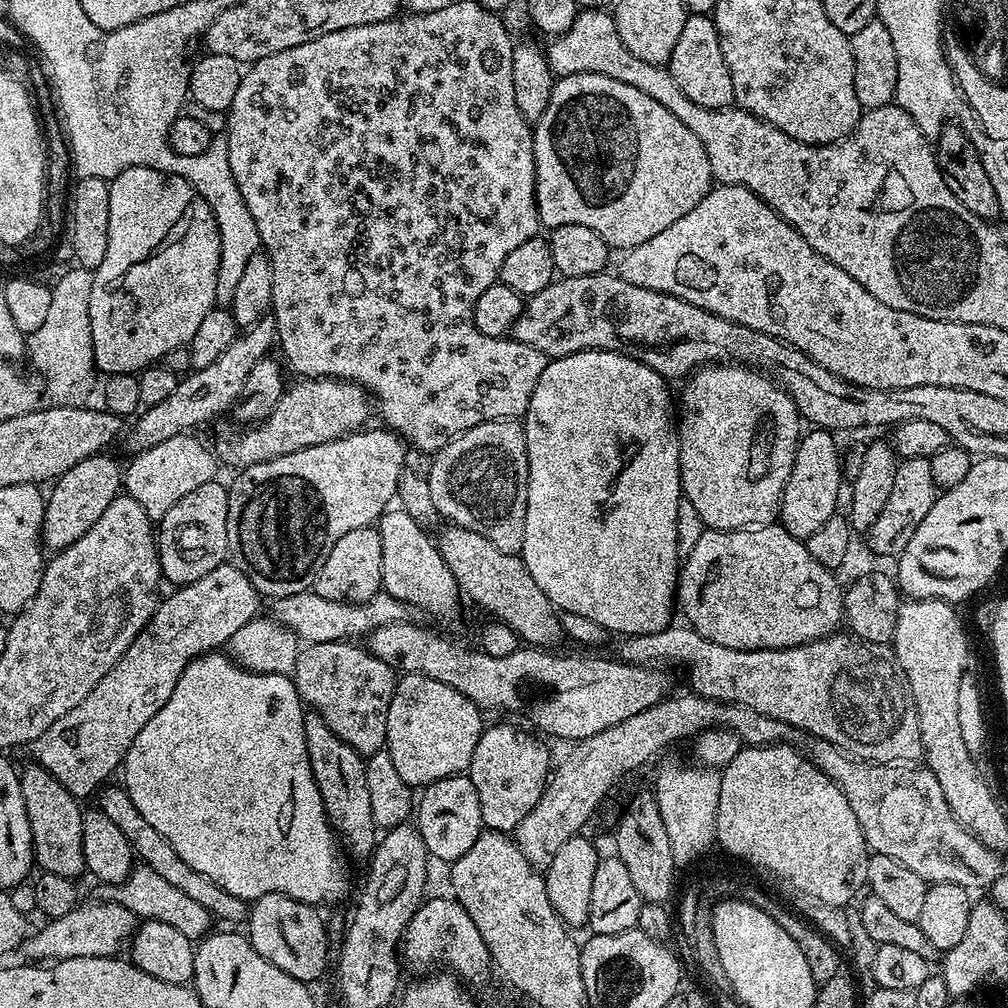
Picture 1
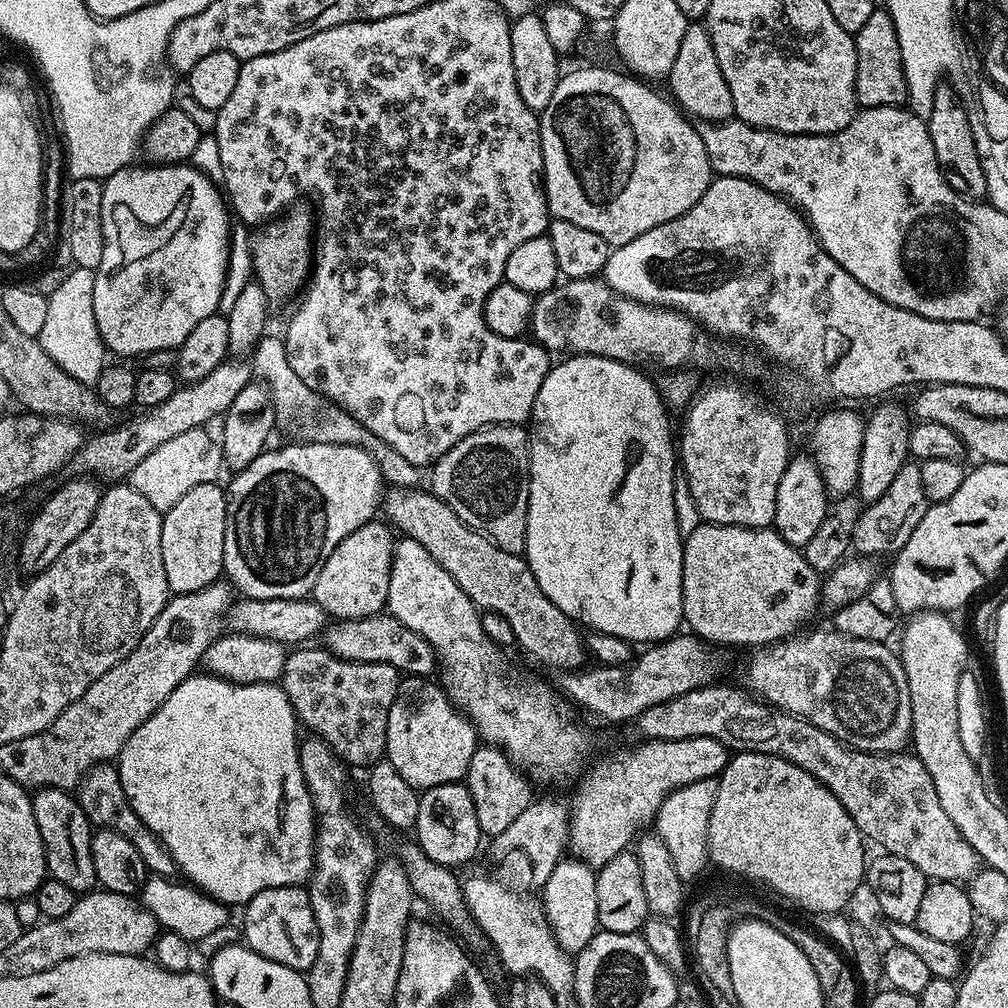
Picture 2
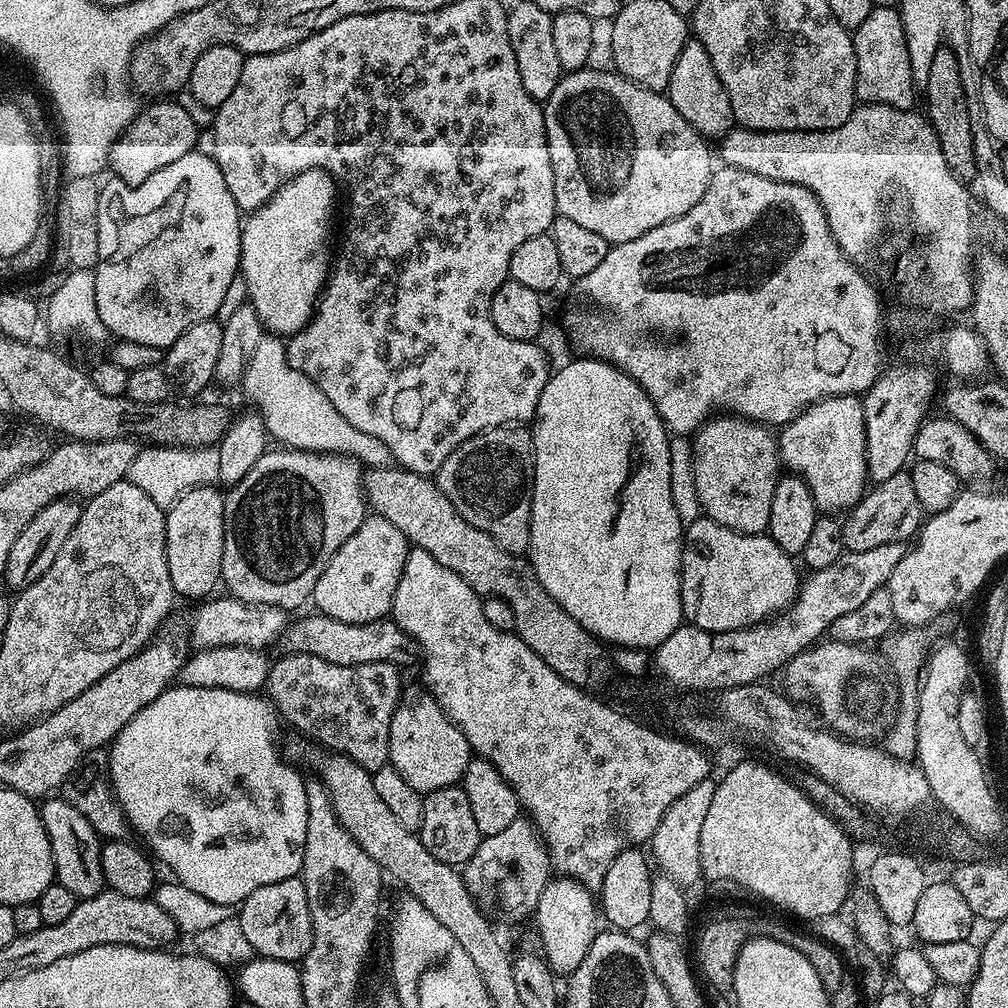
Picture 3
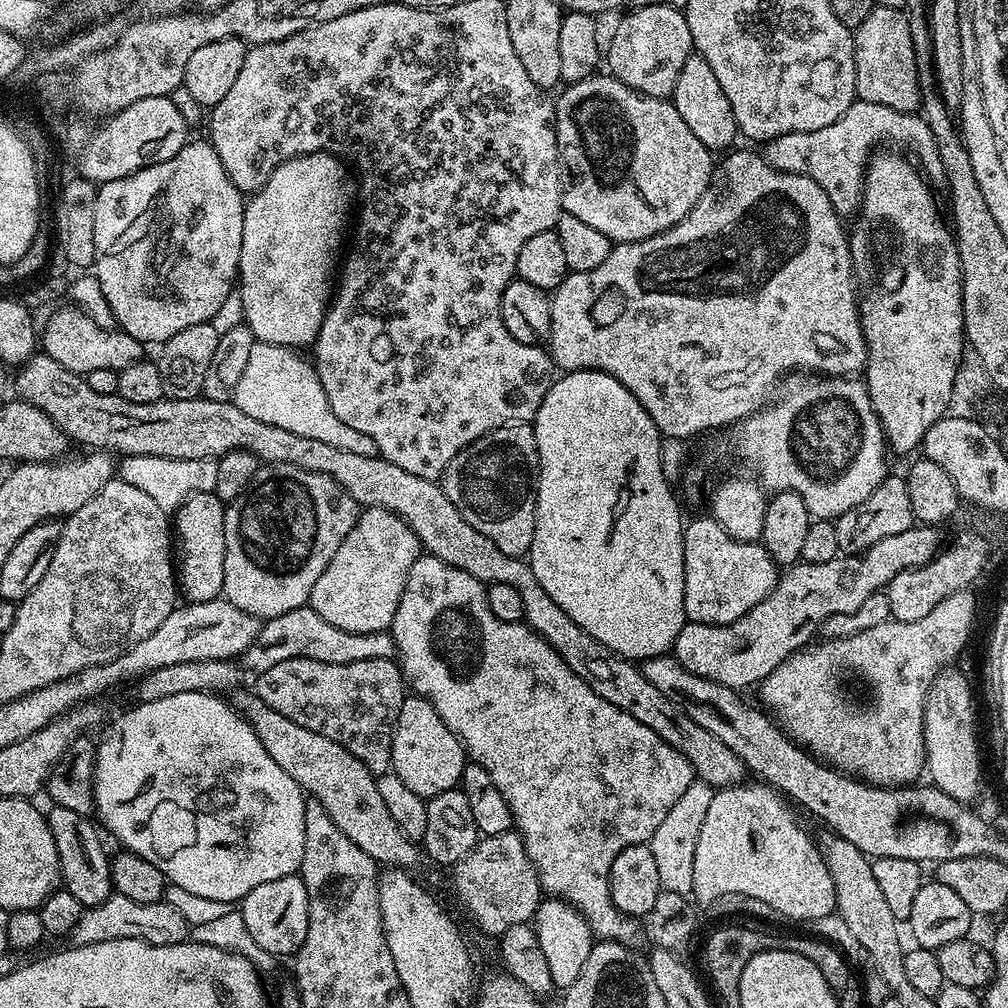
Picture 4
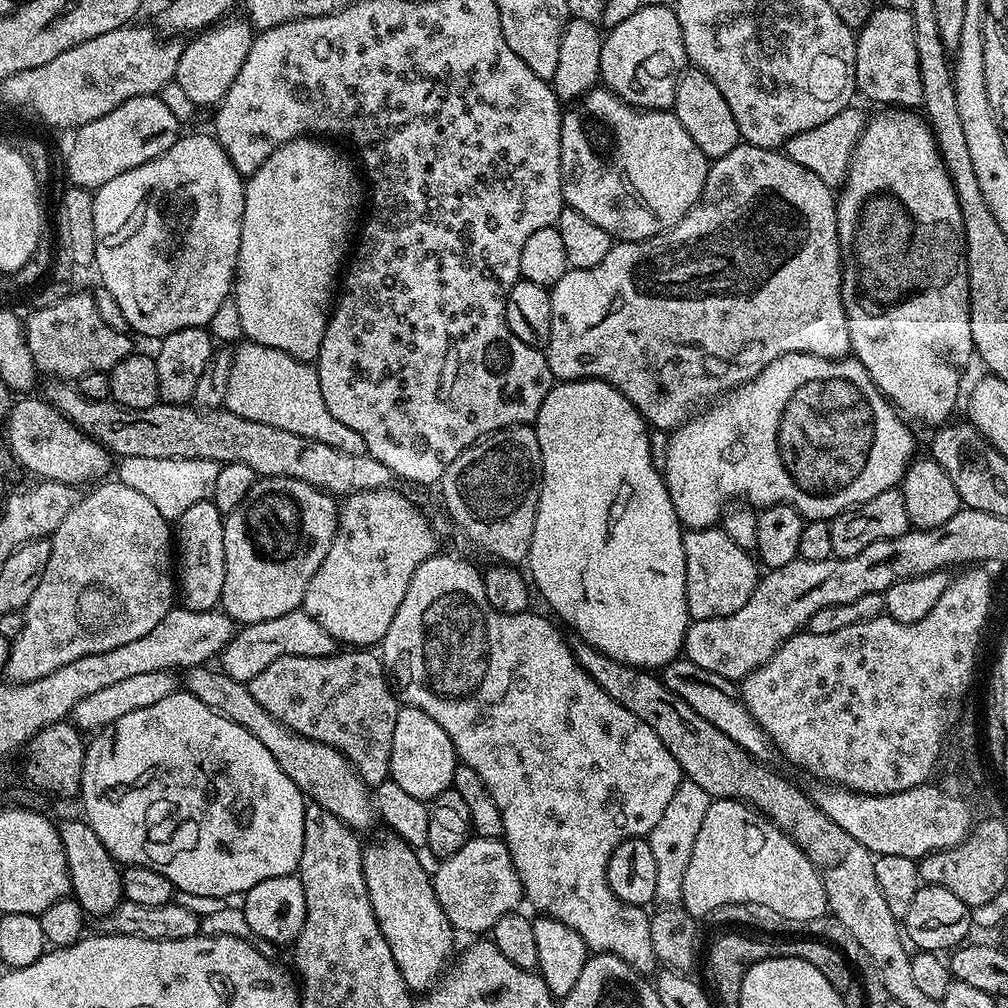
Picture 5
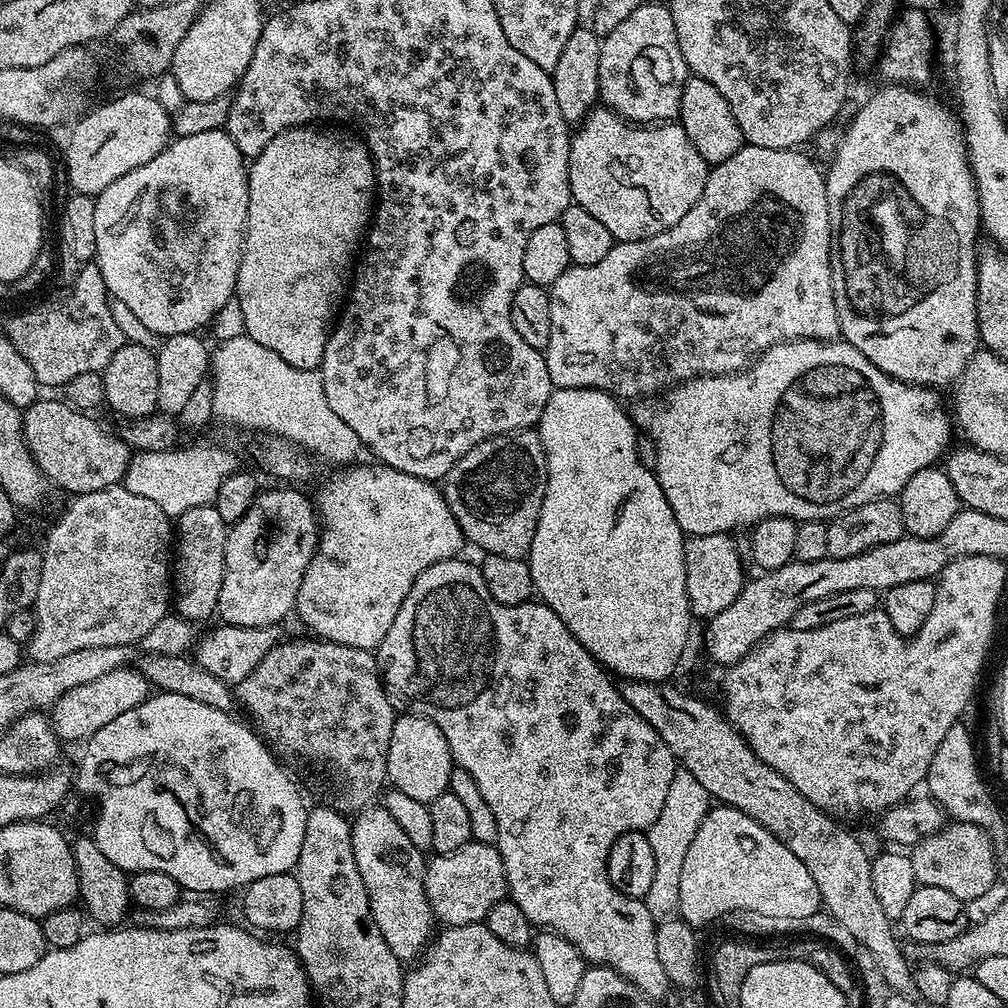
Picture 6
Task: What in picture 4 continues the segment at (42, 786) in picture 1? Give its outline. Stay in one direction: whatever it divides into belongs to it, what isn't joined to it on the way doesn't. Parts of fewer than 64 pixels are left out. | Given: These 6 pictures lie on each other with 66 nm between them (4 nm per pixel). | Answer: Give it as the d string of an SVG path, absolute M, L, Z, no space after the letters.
M55 806L49 809L46 812L46 819L50 826L50 834L54 834L54 846L58 846L63 891L74 894L74 898L78 898L78 902L85 908L93 908L106 902L106 898L114 892L112 866L110 852L104 849L104 844L96 833L97 825L95 823L92 825L93 821L87 816L74 814L74 810Z

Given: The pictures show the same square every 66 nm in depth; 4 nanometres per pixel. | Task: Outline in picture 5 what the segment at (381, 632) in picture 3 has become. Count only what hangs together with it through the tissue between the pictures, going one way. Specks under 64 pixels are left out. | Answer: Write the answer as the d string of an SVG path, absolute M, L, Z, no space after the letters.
M297 610L290 614L282 614L282 618L270 618L266 622L243 625L232 637L230 643L220 651L218 668L219 671L230 674L230 678L247 682L258 678L258 674L262 674L262 670L266 670L266 666L270 666L270 662L274 662L278 658L286 658L287 656L308 658L333 656L336 651L338 651L338 641L332 637L330 630L326 630L326 626L314 622L314 618L310 618L310 614L306 614L303 610Z

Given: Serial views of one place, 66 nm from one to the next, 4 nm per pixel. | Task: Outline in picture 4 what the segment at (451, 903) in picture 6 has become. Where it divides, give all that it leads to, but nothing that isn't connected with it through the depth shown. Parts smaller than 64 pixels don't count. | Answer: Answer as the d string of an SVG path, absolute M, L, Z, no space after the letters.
M509 830L483 837L475 850L459 860L451 872L452 892L457 902L486 935L498 938L510 926L527 924L535 917L542 899L540 880L526 854L519 832Z

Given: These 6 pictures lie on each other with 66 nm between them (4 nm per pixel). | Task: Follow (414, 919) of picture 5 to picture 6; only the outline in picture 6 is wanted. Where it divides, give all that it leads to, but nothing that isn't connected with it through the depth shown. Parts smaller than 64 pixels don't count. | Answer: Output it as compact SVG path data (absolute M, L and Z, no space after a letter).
M369 806L355 813L351 825L354 862L358 862L358 874L362 874L362 882L368 887L368 901L374 914L374 922L378 930L382 930L382 938L386 938L386 946L390 946L392 953L401 962L415 961L434 936L432 907L424 889L425 853L420 852L418 846L410 842L410 838L406 838L406 833L398 826L398 822L394 822L390 810L386 810L383 806Z

